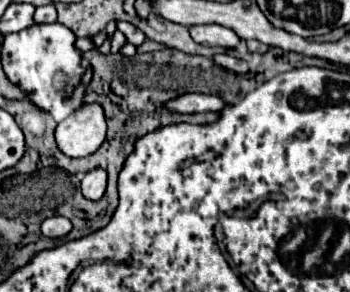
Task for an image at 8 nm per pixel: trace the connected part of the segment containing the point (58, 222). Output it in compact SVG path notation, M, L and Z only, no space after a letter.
M52 216L42 222L42 234L48 238L62 238L72 230L72 224L64 216Z

